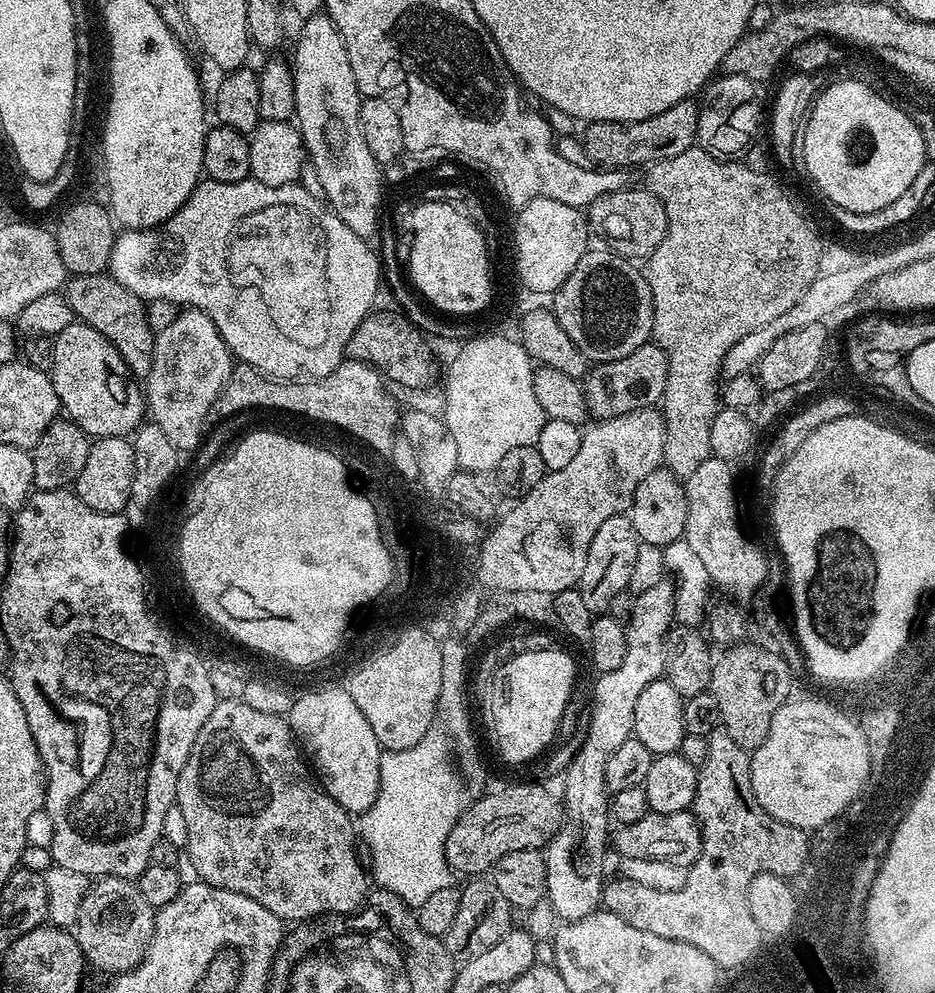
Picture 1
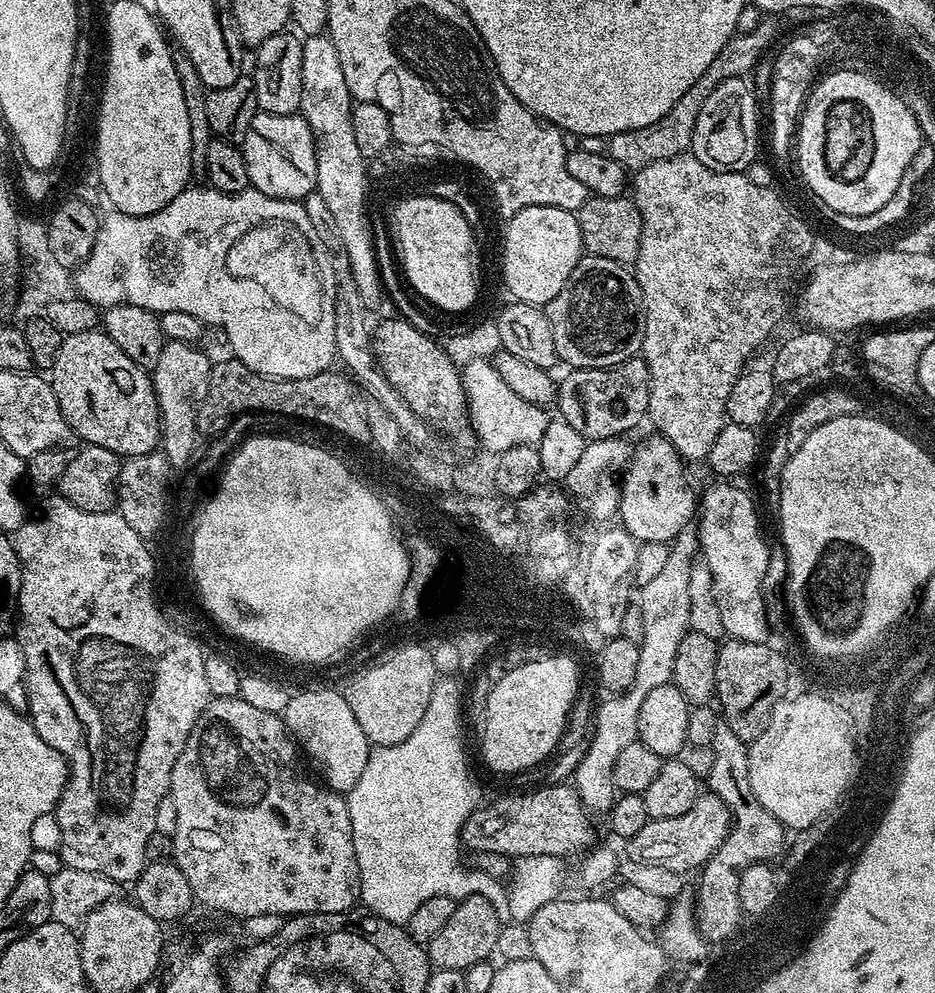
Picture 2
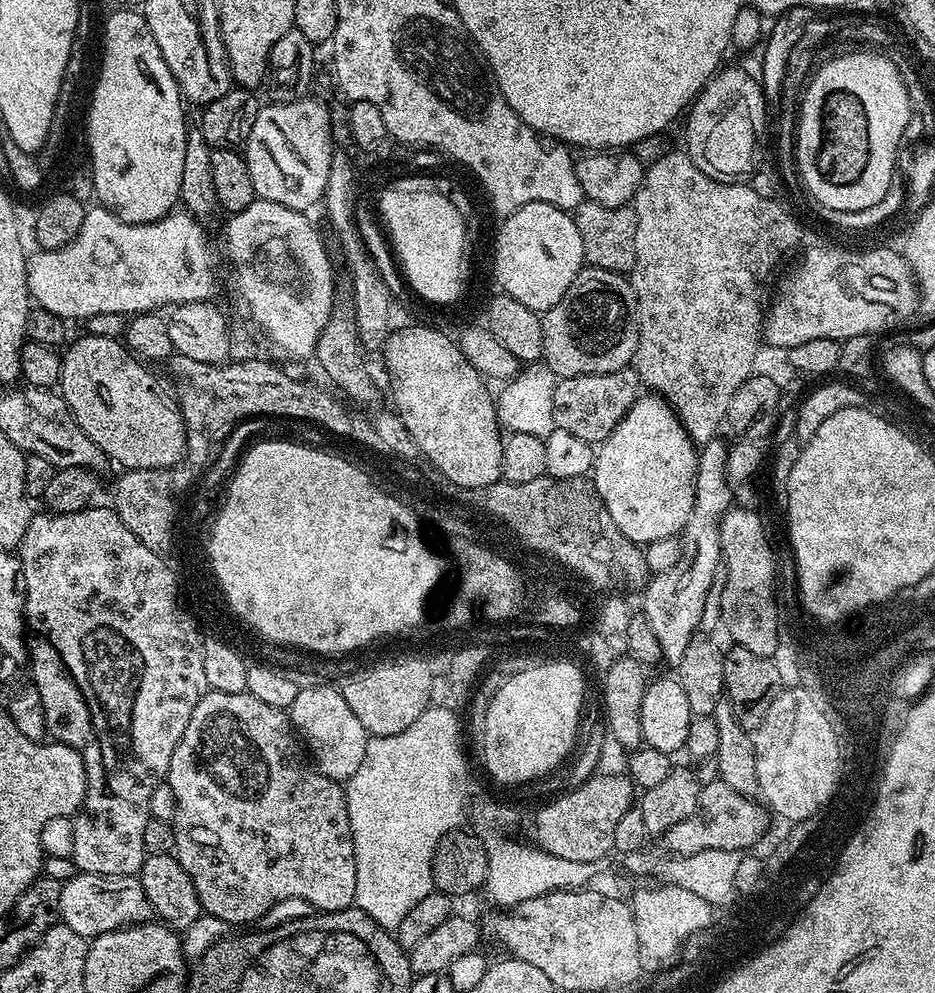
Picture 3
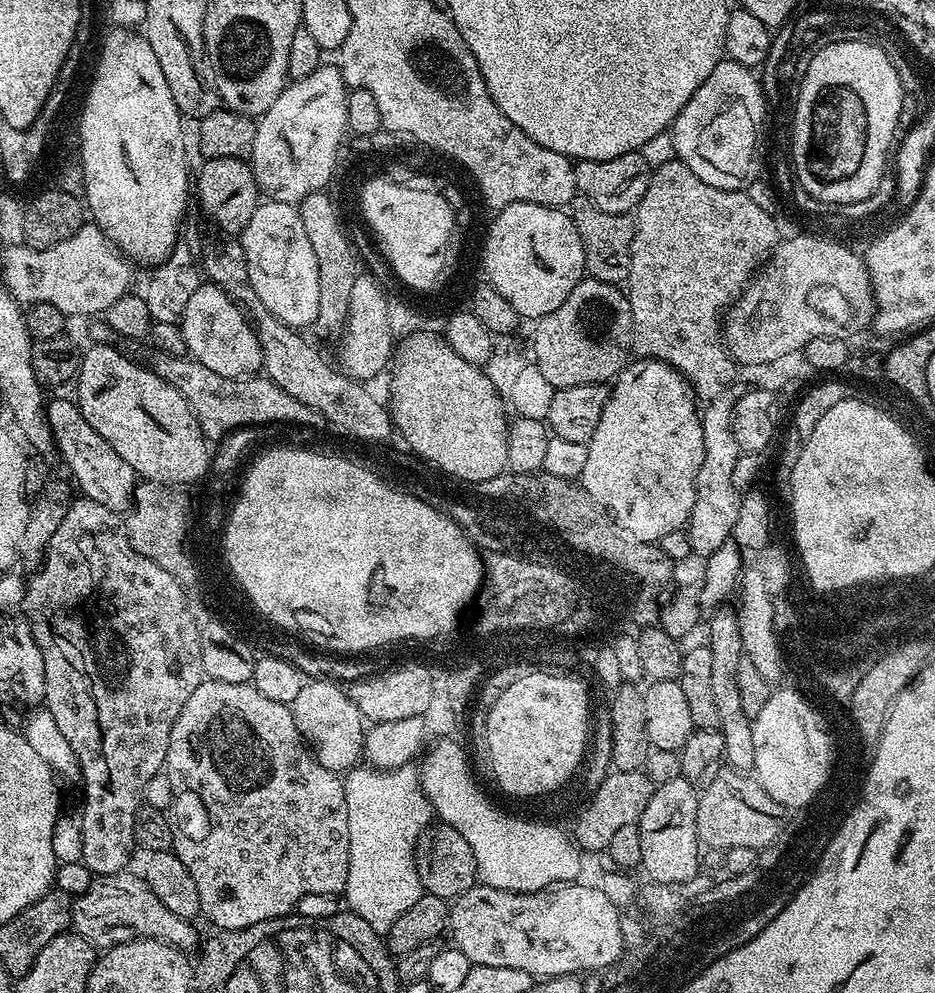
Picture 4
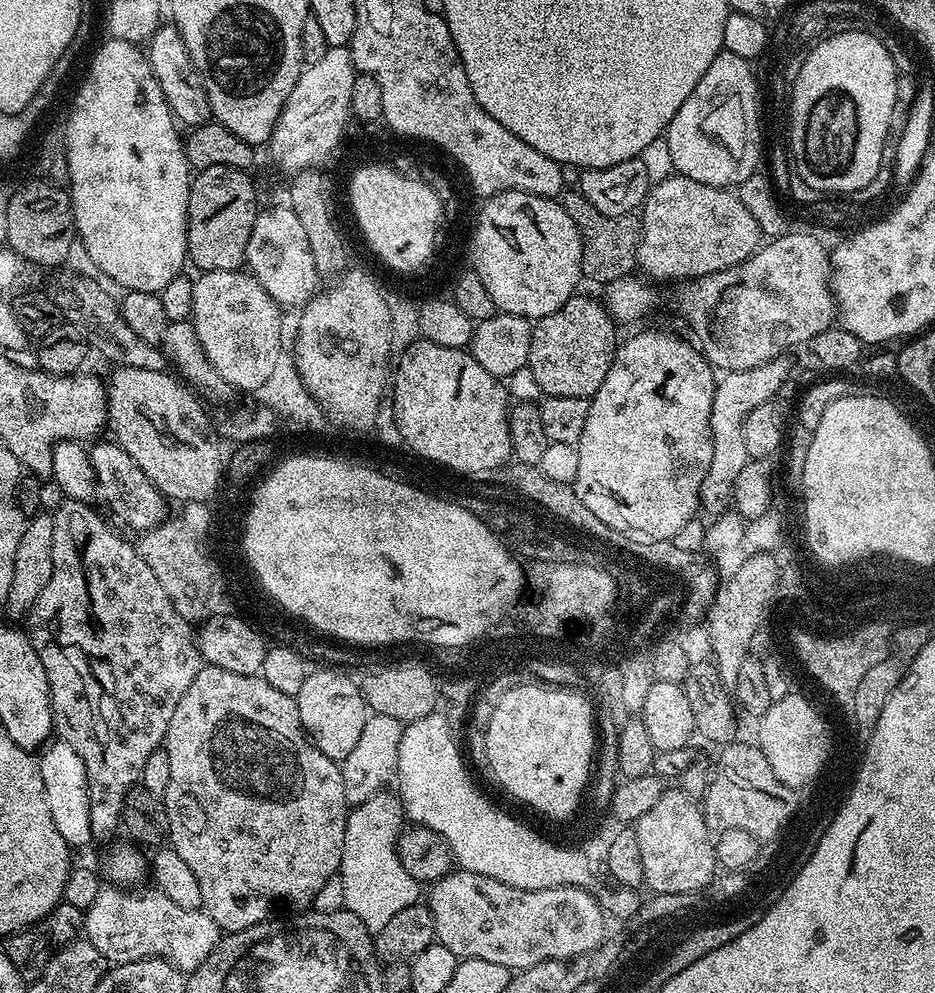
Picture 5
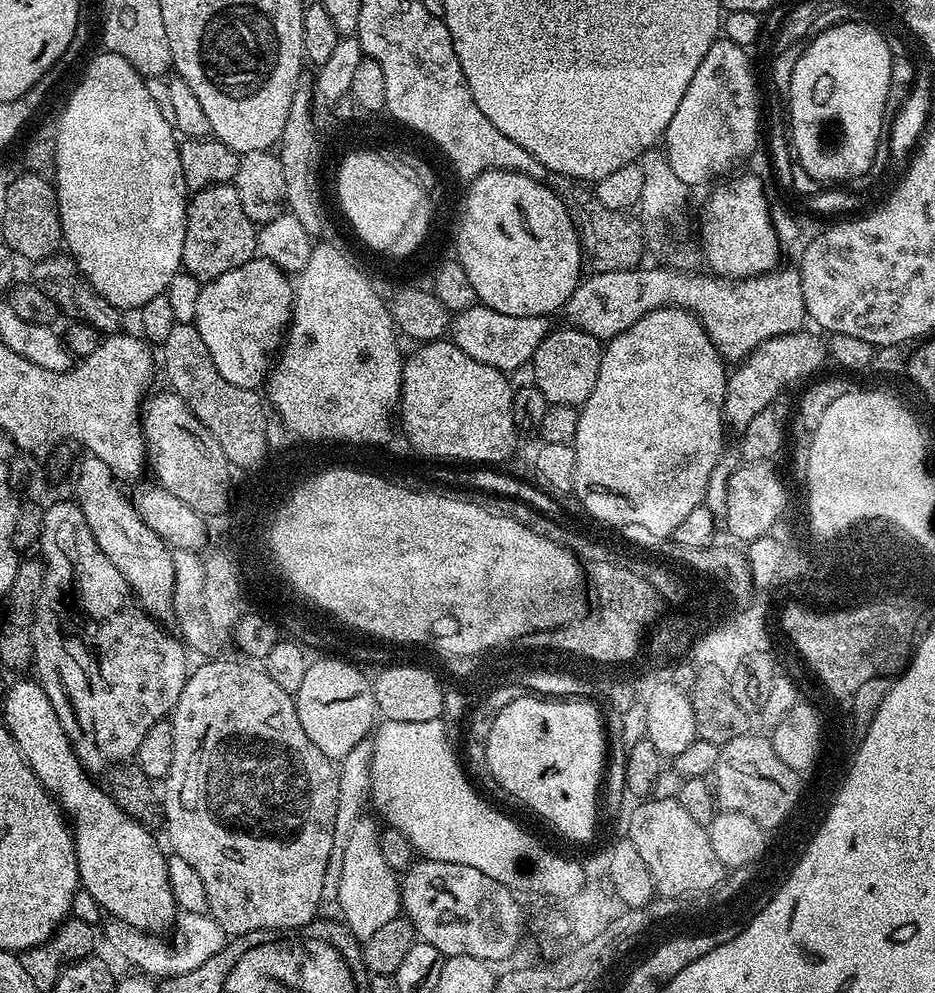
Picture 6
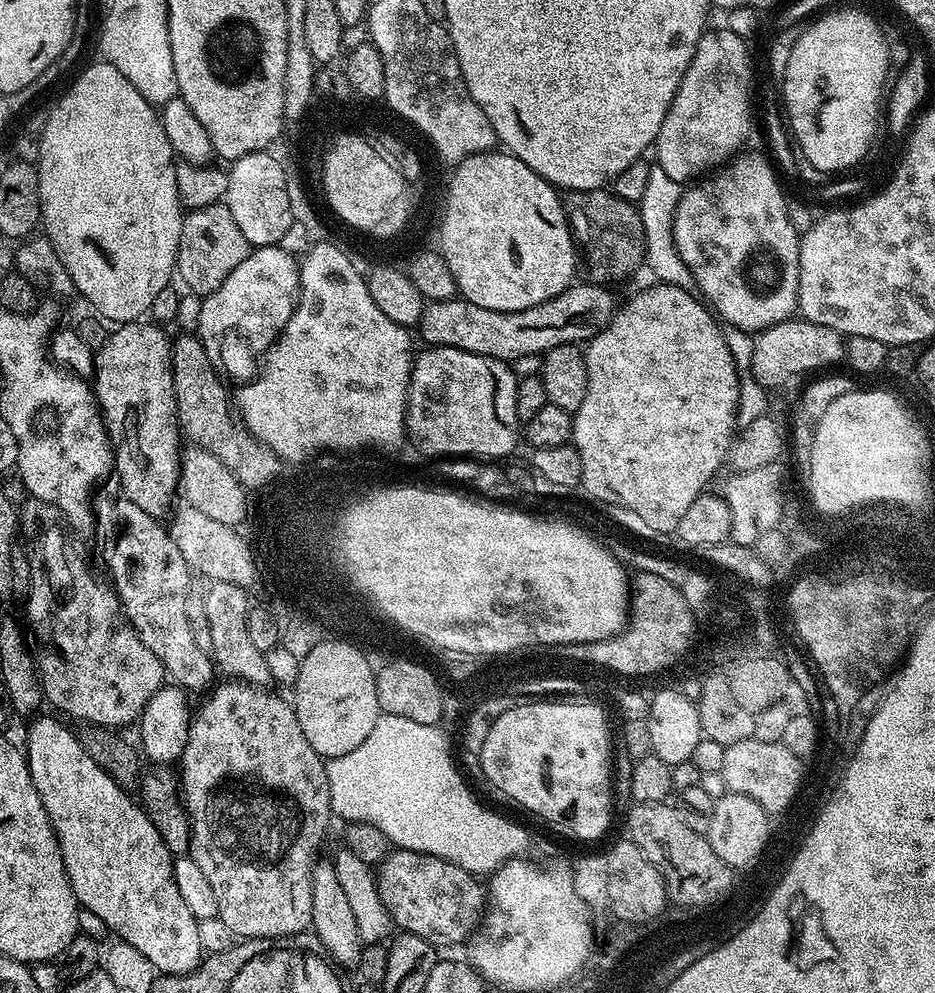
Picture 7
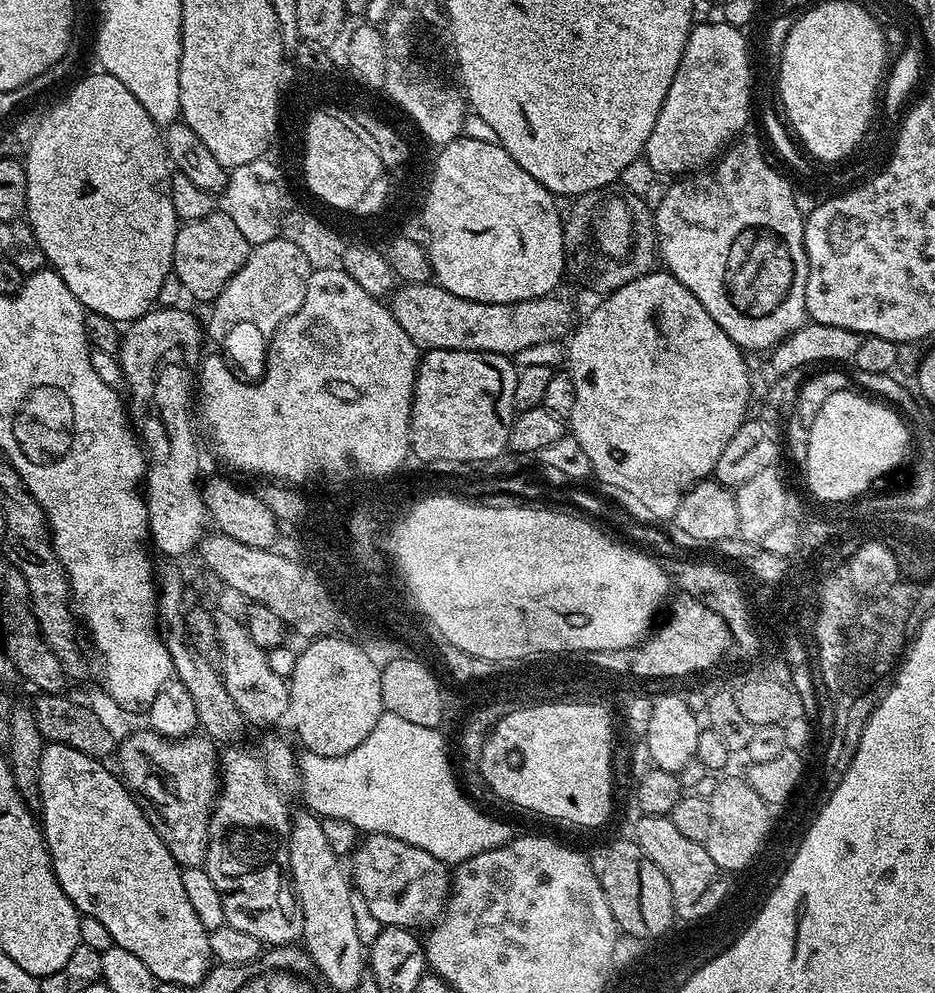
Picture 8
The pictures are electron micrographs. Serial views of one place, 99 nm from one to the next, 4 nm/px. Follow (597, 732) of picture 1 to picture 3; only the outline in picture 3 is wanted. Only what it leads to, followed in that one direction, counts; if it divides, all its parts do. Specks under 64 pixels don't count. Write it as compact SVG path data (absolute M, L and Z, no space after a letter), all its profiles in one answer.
M723 439L711 440L708 444L699 449L696 462L696 497L694 506L690 510L690 518L686 518L686 526L682 533L680 545L682 554L678 558L678 566L670 566L670 570L655 573L647 581L643 589L644 604L642 610L650 622L650 630L658 638L658 645L661 646L663 663L674 666L682 658L682 653L686 651L686 646L690 646L692 637L697 635L698 629L702 625L702 614L706 606L708 593L713 591L712 579L717 579L718 569L722 564L720 554L720 519L733 507L732 487L726 478L726 458L728 457L728 444Z

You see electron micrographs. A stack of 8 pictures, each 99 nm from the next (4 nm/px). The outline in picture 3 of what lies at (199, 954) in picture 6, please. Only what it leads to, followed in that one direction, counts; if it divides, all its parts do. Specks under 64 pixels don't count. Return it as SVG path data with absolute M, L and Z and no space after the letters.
M77 872L74 878L63 881L60 889L60 920L86 938L95 938L134 924L146 924L154 913L136 876L99 876Z

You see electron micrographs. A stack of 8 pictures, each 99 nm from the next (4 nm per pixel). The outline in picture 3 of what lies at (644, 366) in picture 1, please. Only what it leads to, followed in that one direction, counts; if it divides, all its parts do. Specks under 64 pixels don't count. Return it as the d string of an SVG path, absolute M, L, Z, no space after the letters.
M631 366L610 374L582 374L557 379L554 390L554 422L557 428L582 438L582 442L599 446L614 430L614 426L622 422L641 392L640 375Z

